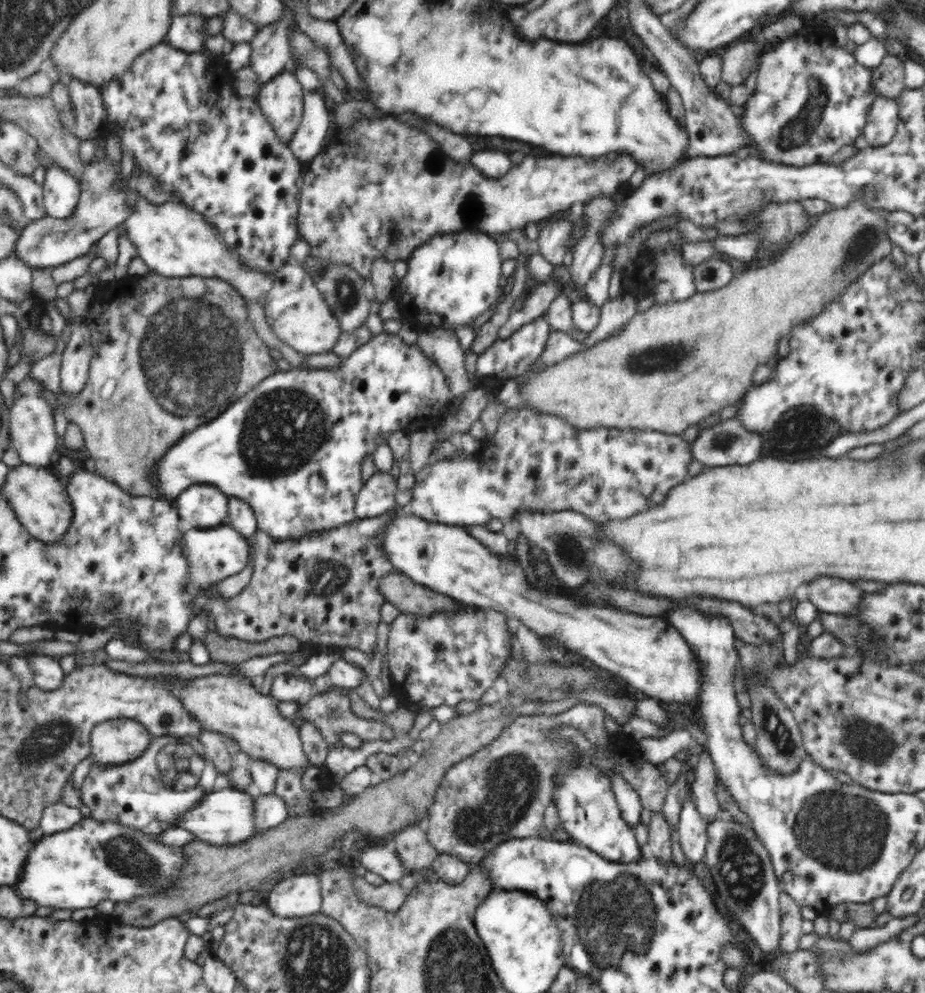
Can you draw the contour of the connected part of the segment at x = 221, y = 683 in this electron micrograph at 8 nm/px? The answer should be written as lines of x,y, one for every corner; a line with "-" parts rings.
213,674
194,678
186,688
176,692
180,701
190,712
190,715
198,720
203,732
212,731
220,733
231,740
238,742
238,746
253,760
265,760
279,769
302,770
310,767
310,761
302,749
300,730
292,725
291,720
285,718
276,705
276,700
271,695
262,695
261,691
246,680
232,675

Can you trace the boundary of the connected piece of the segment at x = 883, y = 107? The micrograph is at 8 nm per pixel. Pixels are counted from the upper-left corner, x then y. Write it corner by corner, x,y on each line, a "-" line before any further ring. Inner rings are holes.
879,95
867,115
867,124
863,131
869,146
884,146
892,141
899,122
897,100

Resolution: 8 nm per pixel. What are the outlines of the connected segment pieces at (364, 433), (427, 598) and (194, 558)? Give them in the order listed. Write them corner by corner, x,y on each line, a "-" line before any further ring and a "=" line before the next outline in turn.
396,333
374,335
370,342
356,348
350,356
343,358
339,365
332,368
300,369
292,367
288,372
278,371
272,377
266,378
265,381
260,381
256,386
238,397
238,402
234,399
232,404
228,404
225,410
222,410
212,422
197,426
188,433
188,436
182,436
182,438
175,441
174,446
168,448
168,452
158,458
160,459
160,464
158,464
156,476
158,476
158,482
160,482
160,490
168,496
167,500
174,502
174,499
181,492
184,492
193,484
214,485
215,488
220,489
224,494
246,501
254,511
257,528
276,539
297,540
302,538
302,536
306,536
306,534
310,534
311,531
323,531
324,529
342,526
342,524
356,520
353,508
355,507
358,493
363,487
360,468
362,468
364,458
368,454
373,455
378,444
384,443
385,439
388,438
388,434
396,432
396,430
401,430
407,437
412,432
416,432
416,430
432,430
435,434
436,429
444,421
444,415
446,416
451,410
450,400
452,394
448,386
447,379
440,367
430,357
426,357
416,343
408,346
=
396,570
379,579
379,593
386,603
396,606
401,613
418,616
430,615
430,610
450,610
455,602
453,598
414,583
=
229,524
207,527
206,529
187,529
183,532
181,546
185,558
190,563
191,579
205,593
211,583
239,574
246,568
249,550
246,539

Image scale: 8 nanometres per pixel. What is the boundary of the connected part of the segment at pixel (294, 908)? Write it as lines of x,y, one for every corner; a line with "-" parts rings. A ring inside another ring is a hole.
300,872
274,883
266,904
282,918
304,918
321,910
322,895
318,876

